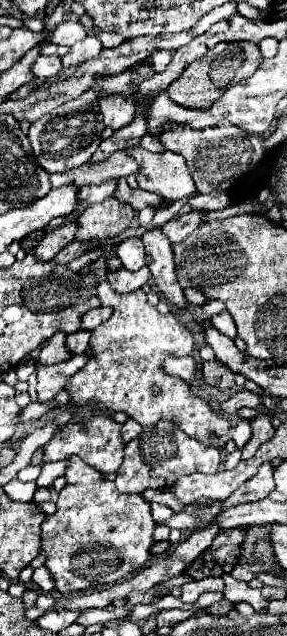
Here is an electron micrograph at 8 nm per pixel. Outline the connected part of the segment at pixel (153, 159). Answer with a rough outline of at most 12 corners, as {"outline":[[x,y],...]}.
{"outline":[[125,148],[139,188],[183,200],[195,192],[181,154]]}

